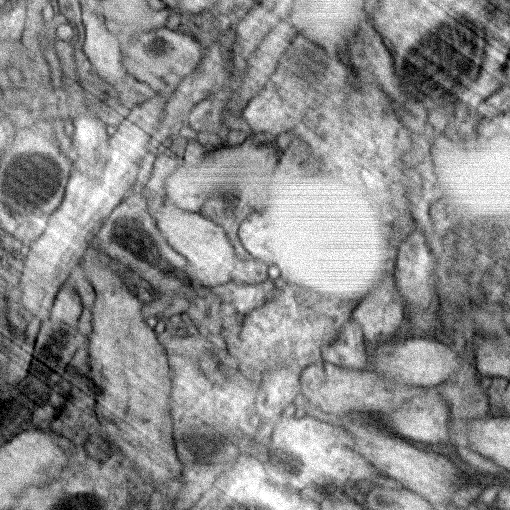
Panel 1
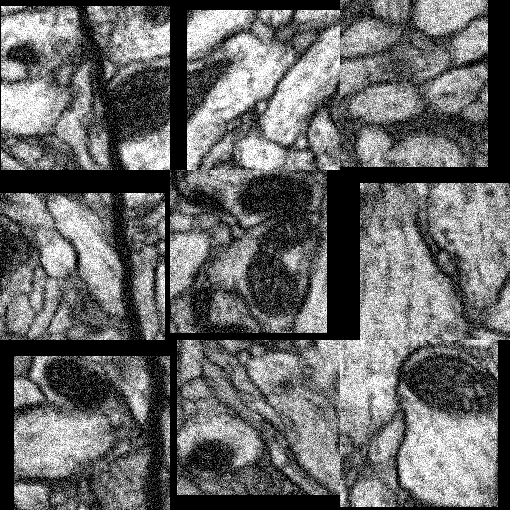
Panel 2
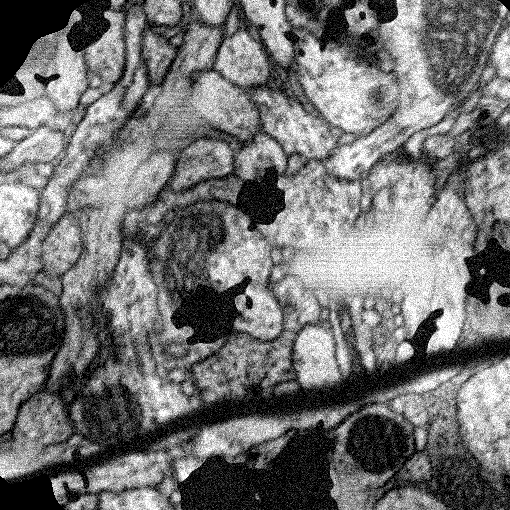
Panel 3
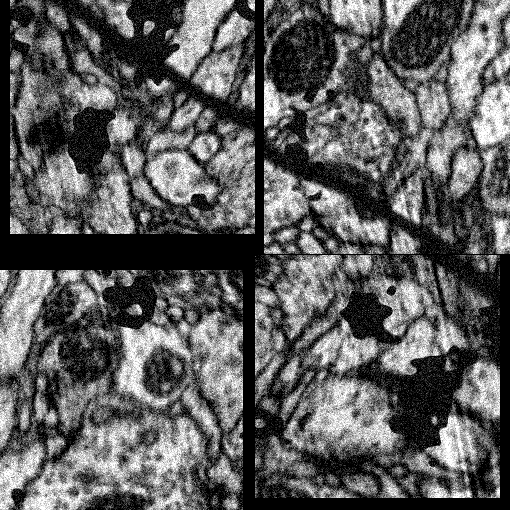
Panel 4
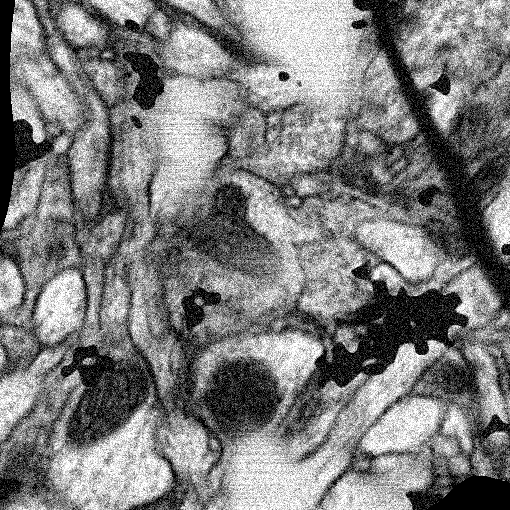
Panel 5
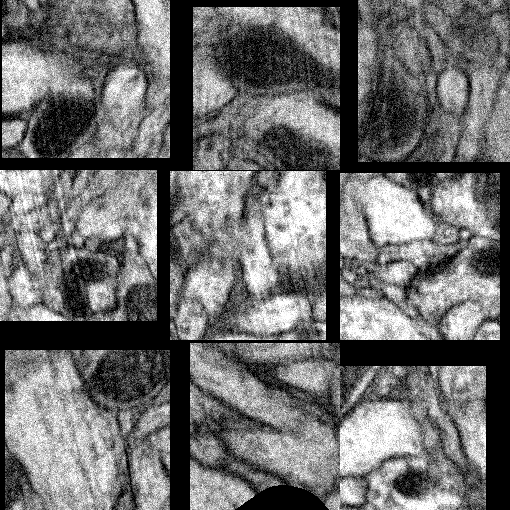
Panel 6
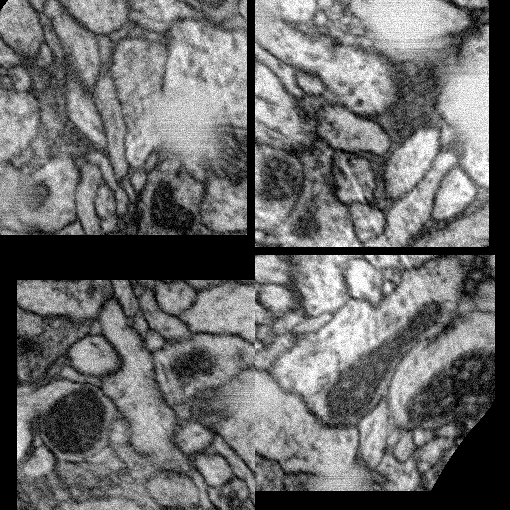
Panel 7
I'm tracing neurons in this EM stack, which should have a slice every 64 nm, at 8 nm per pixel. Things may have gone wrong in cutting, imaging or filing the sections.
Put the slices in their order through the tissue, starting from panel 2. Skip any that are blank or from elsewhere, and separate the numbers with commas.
2, 6, 7, 1, 3, 5, 4

